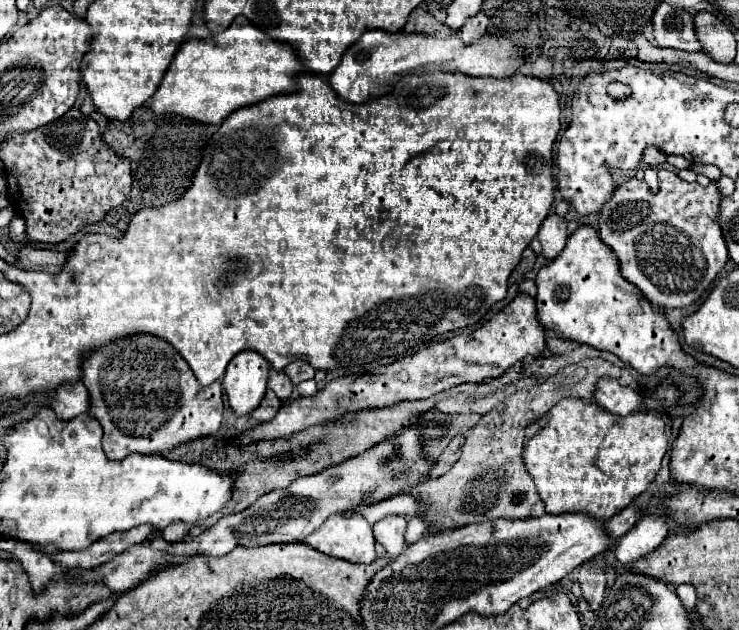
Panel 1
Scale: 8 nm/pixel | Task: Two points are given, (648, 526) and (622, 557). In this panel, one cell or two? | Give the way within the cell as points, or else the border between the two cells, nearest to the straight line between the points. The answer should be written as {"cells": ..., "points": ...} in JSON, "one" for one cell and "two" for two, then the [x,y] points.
{"cells":"one","points":[[634,539]]}

